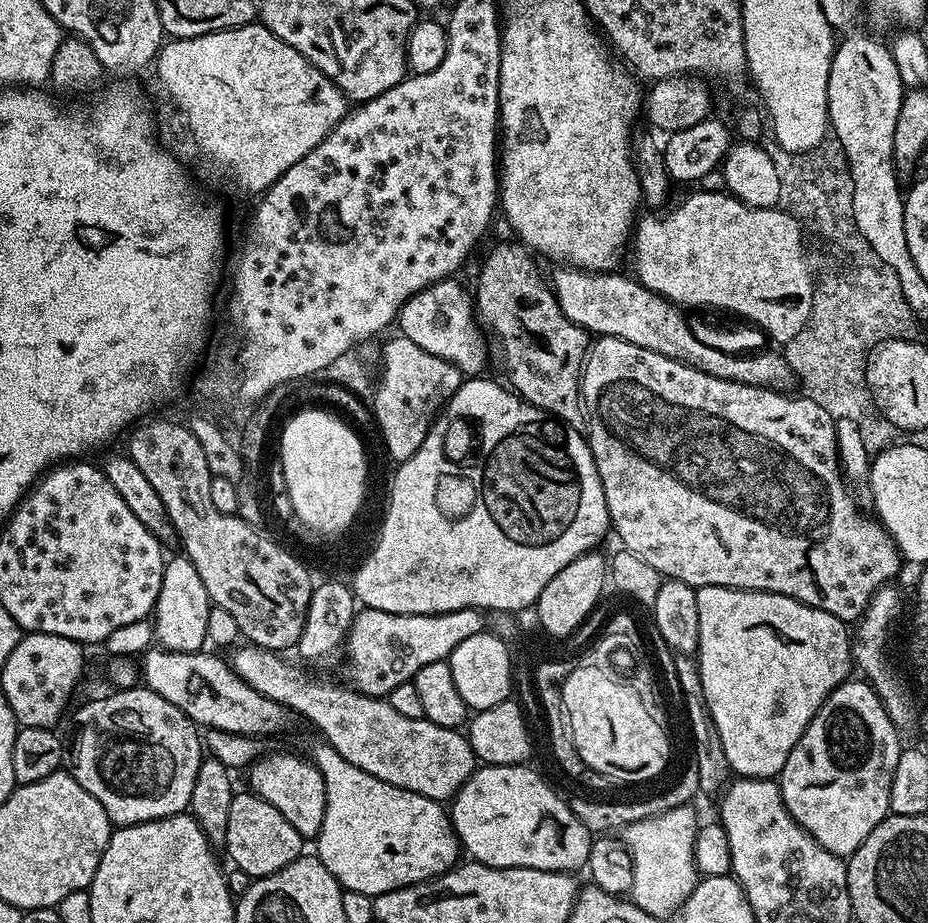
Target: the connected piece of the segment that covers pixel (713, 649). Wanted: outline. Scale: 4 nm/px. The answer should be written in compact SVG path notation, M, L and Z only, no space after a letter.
M707 584L704 588L696 589L696 597L698 598L698 646L695 655L698 657L705 704L709 708L709 714L712 715L718 735L722 738L726 762L731 771L740 778L749 776L755 780L771 780L779 777L780 771L786 766L786 758L790 758L790 750L794 750L794 746L798 746L798 738L802 738L806 726L810 726L810 722L814 718L814 714L818 714L822 702L826 702L828 695L853 675L854 665L849 625L843 620L834 618L834 614L826 614L826 610L806 606L794 598L773 592L748 592L745 588L723 588Z

